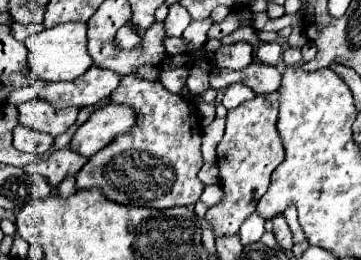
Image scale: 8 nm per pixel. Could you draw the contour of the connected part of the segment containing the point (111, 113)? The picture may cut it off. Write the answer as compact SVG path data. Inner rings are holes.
M106 104L90 114L90 118L76 130L68 146L70 150L88 158L110 144L120 132L126 132L134 122L136 120L130 108Z

